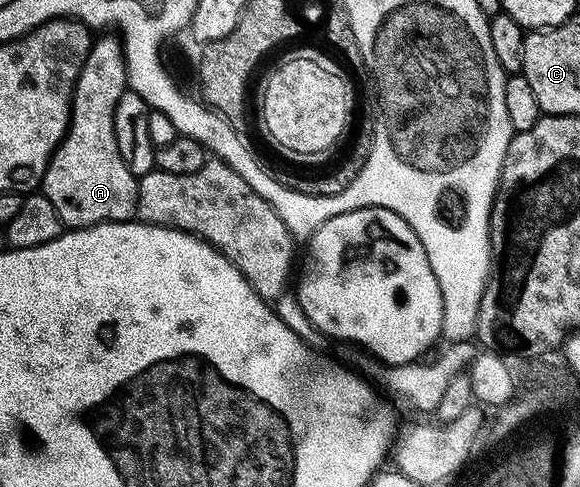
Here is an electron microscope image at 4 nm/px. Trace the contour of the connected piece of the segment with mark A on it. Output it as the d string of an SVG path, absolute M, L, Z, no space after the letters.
M98 38L94 42L73 93L73 120L69 123L69 132L45 170L43 194L55 205L55 213L59 213L66 228L132 223L137 219L139 179L127 169L127 161L123 161L115 137L115 109L131 87L125 59L127 52L120 38Z

